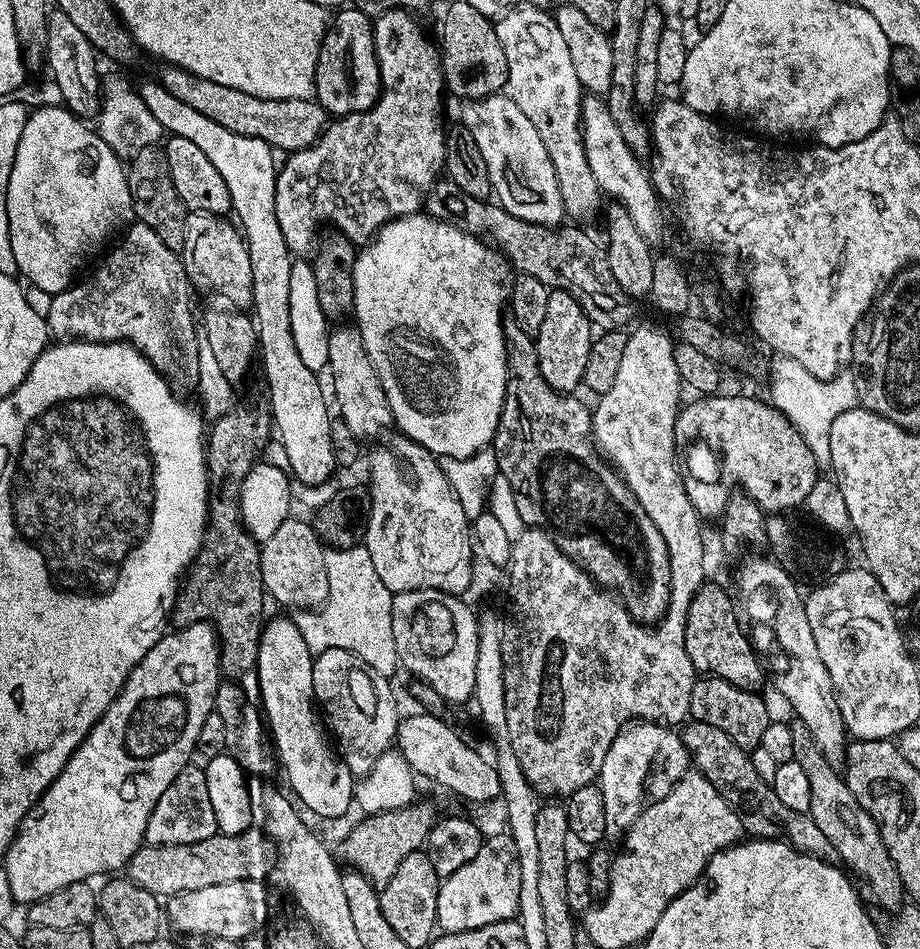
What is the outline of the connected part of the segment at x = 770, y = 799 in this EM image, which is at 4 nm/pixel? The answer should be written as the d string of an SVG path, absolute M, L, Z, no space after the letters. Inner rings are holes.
M692 720L682 728L684 745L688 751L695 771L702 772L715 788L730 802L734 802L740 821L744 823L744 831L749 837L758 840L782 840L811 856L828 858L833 855L830 838L814 826L812 817L807 812L795 812L785 806L774 794L771 783L756 769L749 753L726 734L726 730L718 730L718 726L710 726L701 720Z

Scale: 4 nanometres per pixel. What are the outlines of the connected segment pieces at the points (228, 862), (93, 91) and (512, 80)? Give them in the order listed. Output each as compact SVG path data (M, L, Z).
M253 826L245 830L242 834L230 834L229 836L214 835L210 838L202 838L202 842L194 842L193 844L149 844L145 843L131 856L126 865L127 879L134 881L138 886L142 886L142 890L150 890L150 894L154 894L158 898L167 898L169 896L177 896L183 892L190 890L203 890L205 886L222 886L226 882L242 882L243 880L267 881L267 876L273 875L274 869L278 864L278 853L272 839L259 828Z
M53 9L48 16L45 61L50 76L61 89L63 105L83 120L97 117L101 110L102 74L98 72L98 56L86 34L74 25L64 11Z
M528 2L525 8L509 8L495 21L498 42L502 42L502 50L506 53L506 92L518 110L534 122L534 130L538 130L538 138L542 138L542 146L546 146L550 162L554 162L565 213L569 217L588 216L599 206L602 193L583 149L580 105L586 92L578 82L574 58L570 58L569 37L564 37L559 22L550 13Z

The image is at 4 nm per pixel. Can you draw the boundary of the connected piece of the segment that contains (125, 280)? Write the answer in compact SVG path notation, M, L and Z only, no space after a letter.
M133 223L123 236L124 241L85 280L77 279L67 290L49 299L52 300L46 311L49 333L64 342L127 342L165 377L177 376L182 383L195 385L199 378L195 342L198 320L192 317L184 261L177 249L166 246L150 226Z

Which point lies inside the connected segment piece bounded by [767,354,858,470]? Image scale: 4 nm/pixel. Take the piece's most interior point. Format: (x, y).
(810, 403)

